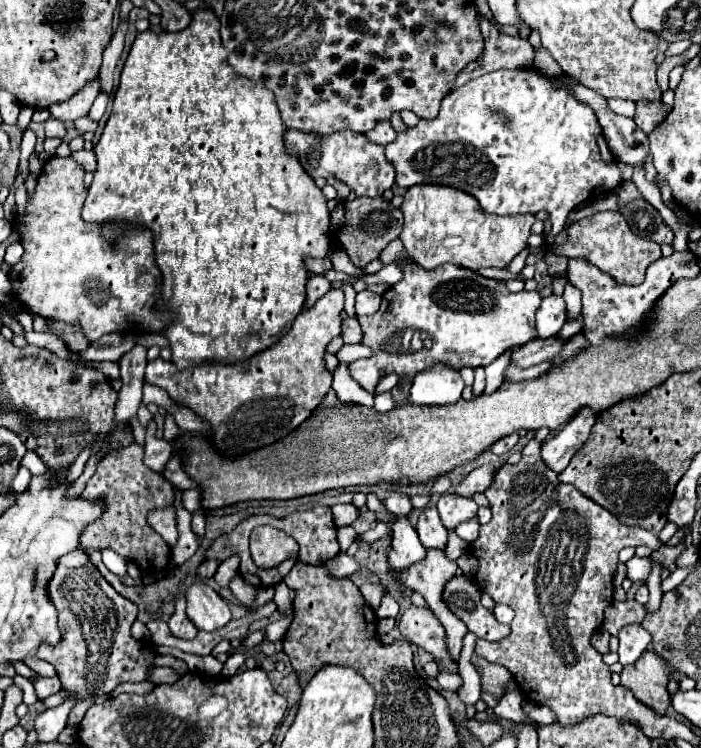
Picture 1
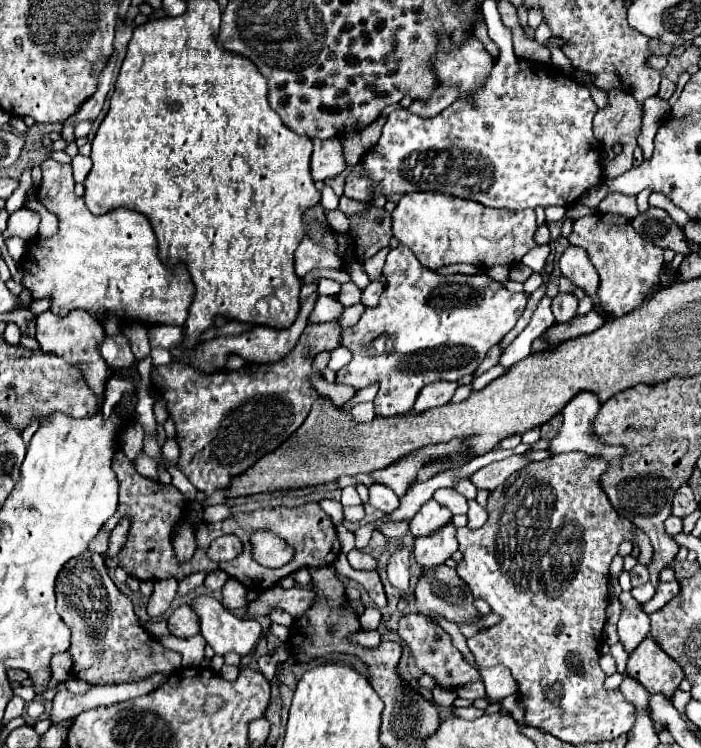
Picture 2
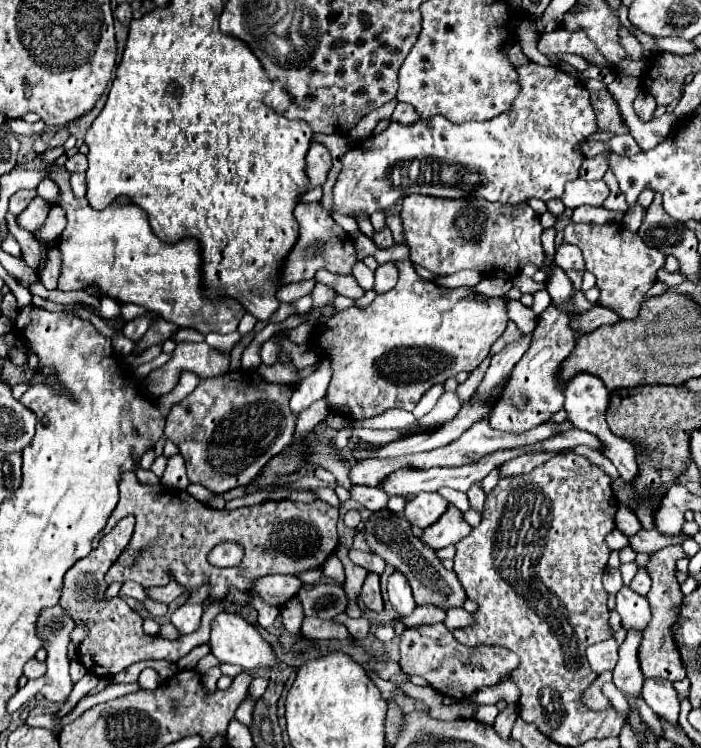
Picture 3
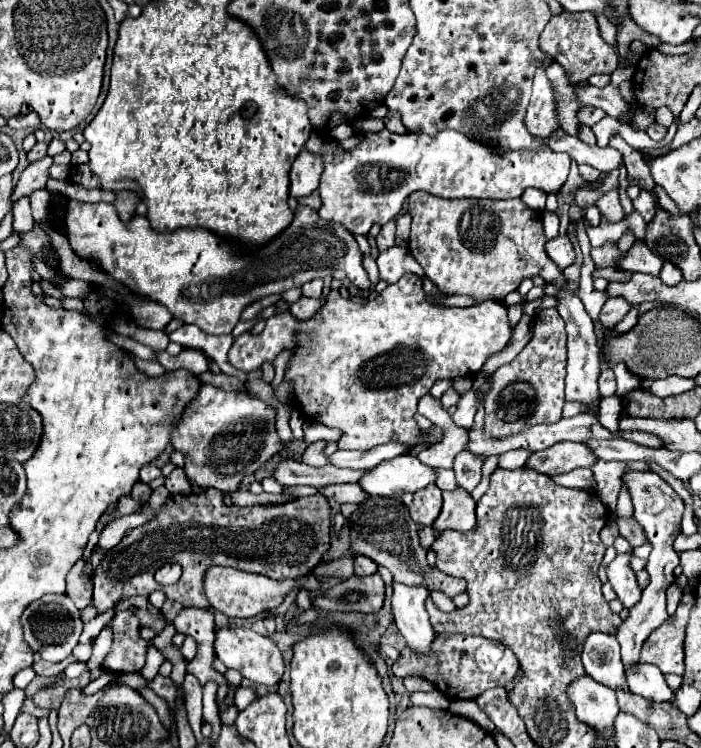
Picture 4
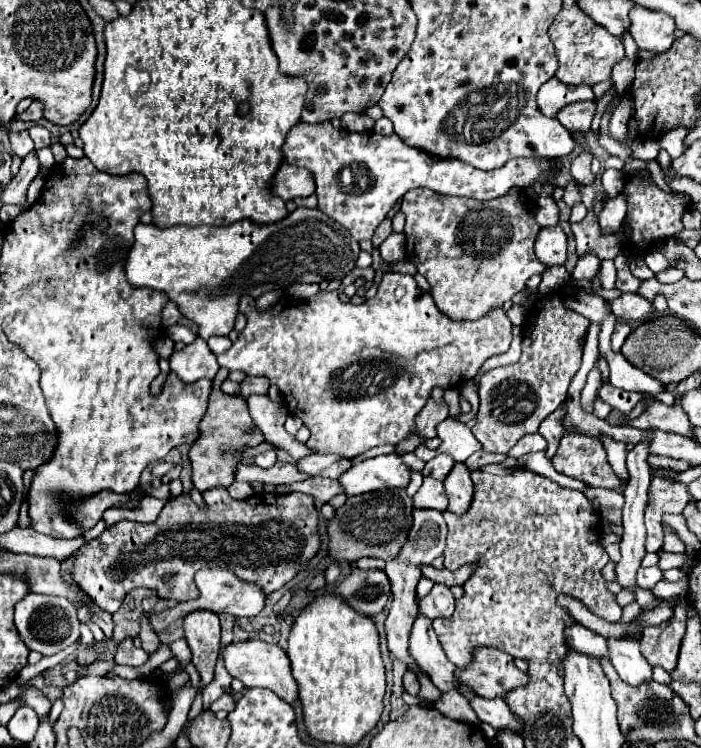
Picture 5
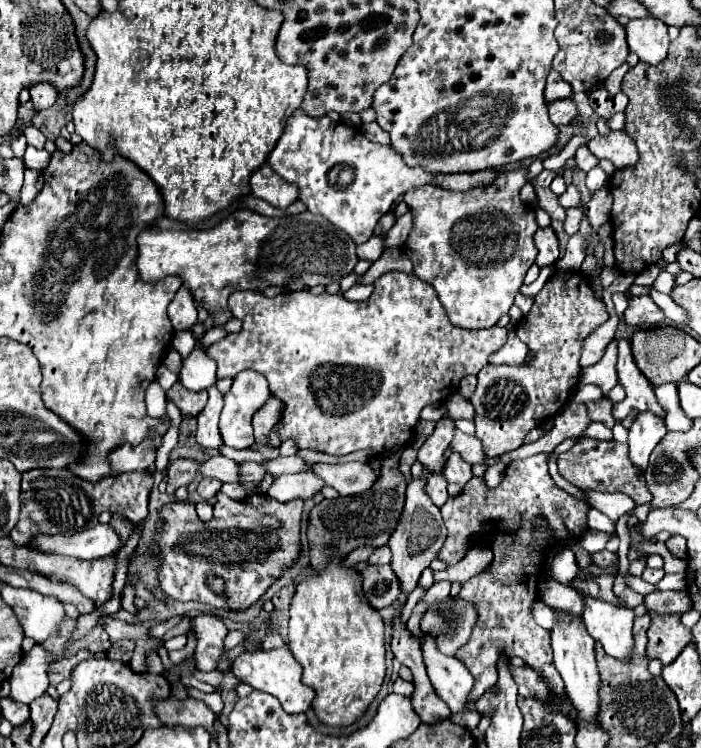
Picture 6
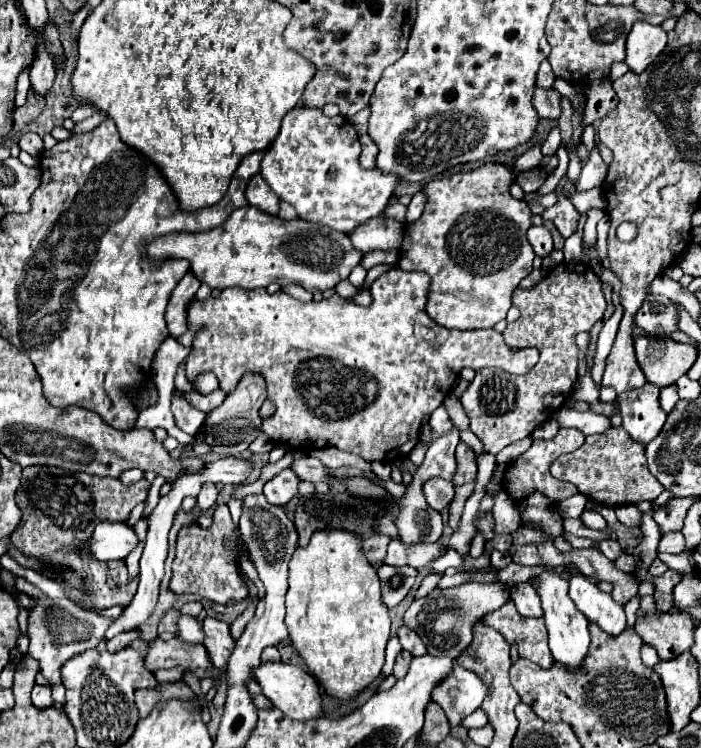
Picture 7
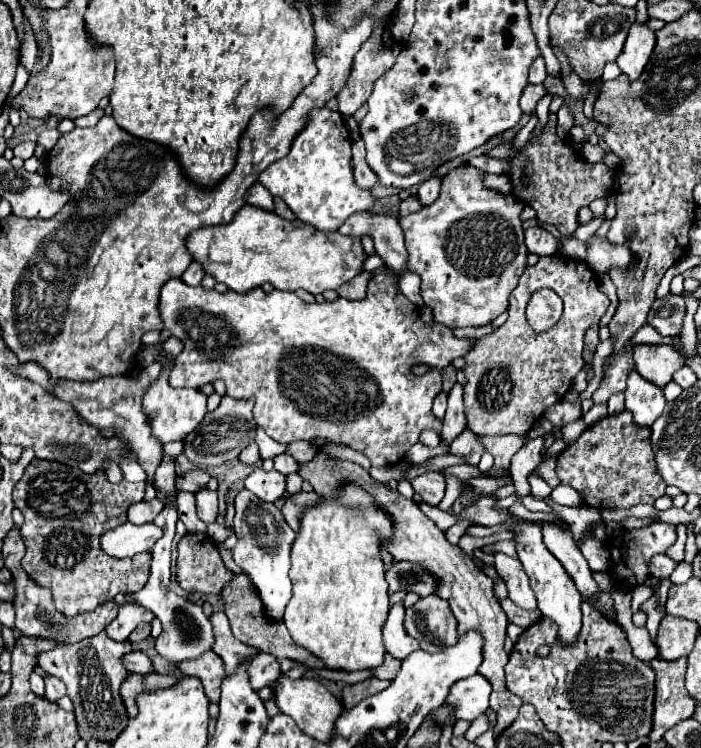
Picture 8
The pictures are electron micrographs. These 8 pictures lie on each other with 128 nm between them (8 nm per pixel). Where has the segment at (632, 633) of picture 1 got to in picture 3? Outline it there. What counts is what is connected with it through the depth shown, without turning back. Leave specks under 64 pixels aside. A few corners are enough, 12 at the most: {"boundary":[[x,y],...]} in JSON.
{"boundary":[[628,586],[616,594],[616,612],[626,630],[650,622],[648,600]]}

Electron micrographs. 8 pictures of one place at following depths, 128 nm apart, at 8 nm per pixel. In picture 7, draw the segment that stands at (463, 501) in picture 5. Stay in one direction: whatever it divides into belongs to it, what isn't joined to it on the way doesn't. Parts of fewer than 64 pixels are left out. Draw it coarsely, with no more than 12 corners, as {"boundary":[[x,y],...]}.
{"boundary":[[466,444],[456,448],[454,486],[476,478],[476,456]]}

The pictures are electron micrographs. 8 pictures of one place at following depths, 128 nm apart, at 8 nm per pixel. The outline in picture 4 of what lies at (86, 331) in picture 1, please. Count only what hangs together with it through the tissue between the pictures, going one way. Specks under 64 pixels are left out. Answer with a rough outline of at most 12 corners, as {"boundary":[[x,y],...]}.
{"boundary":[[68,200],[78,258],[206,334],[248,304],[344,270],[342,224],[298,206],[252,254],[202,228],[158,234]]}

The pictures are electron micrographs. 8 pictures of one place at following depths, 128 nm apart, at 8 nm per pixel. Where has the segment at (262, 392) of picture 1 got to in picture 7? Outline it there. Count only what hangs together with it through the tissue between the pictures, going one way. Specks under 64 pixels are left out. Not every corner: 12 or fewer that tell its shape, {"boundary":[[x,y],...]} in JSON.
{"boundary":[[206,482],[198,494],[198,506],[206,512],[216,504],[218,490]]}

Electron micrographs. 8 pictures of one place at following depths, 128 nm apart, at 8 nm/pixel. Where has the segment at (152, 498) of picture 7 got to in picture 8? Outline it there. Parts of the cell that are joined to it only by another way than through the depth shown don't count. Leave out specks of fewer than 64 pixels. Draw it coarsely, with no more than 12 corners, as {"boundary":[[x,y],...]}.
{"boundary":[[38,364],[12,370],[70,402],[100,430],[118,428],[153,483],[162,446],[142,396],[160,366],[136,380],[50,384]]}

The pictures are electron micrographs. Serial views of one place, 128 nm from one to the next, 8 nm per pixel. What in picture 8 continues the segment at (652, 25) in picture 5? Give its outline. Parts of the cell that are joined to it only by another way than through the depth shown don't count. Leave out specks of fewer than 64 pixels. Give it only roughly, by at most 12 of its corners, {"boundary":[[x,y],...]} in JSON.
{"boundary":[[636,22],[616,64],[638,78],[654,46],[654,30]]}

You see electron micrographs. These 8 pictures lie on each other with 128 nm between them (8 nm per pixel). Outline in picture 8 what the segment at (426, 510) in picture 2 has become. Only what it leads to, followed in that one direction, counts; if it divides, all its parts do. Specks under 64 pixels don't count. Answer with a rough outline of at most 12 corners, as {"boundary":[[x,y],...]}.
{"boundary":[[426,472],[412,480],[430,506],[444,498],[444,476]]}

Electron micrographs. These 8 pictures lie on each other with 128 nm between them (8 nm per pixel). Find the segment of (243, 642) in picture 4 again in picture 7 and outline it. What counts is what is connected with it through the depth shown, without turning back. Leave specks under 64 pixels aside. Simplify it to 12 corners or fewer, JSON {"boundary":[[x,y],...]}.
{"boundary":[[262,662],[262,694],[292,720],[322,712],[318,682],[300,666]]}

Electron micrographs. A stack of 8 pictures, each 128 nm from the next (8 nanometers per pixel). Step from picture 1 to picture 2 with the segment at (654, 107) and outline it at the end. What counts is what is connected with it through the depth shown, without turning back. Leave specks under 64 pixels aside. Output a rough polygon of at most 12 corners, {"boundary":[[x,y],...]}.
{"boundary":[[608,92],[610,106],[594,116],[604,146],[622,142],[604,168],[606,182],[632,168],[642,104]]}

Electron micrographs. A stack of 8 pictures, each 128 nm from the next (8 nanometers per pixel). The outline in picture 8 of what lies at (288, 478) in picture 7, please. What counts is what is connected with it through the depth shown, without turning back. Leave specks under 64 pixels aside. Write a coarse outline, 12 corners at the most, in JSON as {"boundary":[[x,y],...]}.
{"boundary":[[256,468],[244,488],[260,500],[276,502],[286,494],[286,476]]}

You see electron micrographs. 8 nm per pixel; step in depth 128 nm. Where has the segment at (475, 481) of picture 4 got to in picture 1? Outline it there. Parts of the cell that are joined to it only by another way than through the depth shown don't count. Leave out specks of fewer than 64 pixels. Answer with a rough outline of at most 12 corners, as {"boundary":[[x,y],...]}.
{"boundary":[[478,520],[458,524],[456,534],[472,544],[478,538]]}

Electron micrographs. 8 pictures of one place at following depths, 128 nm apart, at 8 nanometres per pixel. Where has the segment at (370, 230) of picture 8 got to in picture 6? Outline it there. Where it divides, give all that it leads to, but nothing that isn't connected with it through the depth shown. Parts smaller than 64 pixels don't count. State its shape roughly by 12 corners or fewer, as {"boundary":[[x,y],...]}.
{"boundary":[[372,236],[356,248],[358,258],[378,260],[384,252],[382,236]]}

